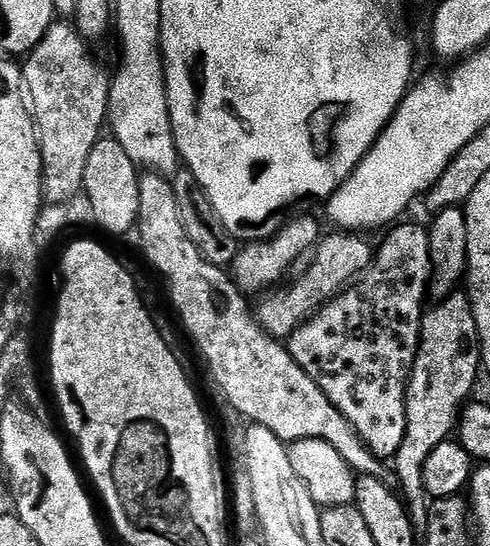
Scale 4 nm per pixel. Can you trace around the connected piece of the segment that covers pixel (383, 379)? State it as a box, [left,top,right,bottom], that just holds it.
[286,221,432,460]

